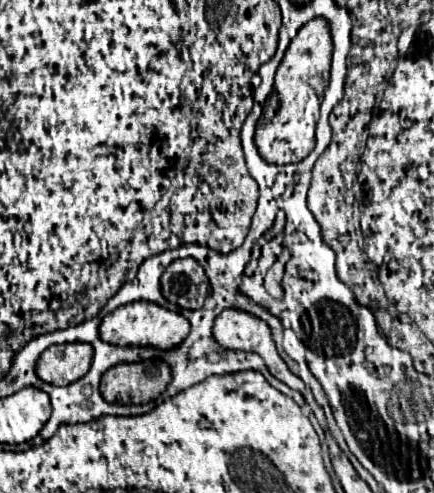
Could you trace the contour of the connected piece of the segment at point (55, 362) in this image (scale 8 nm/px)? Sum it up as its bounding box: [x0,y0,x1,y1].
[36,342,92,386]

